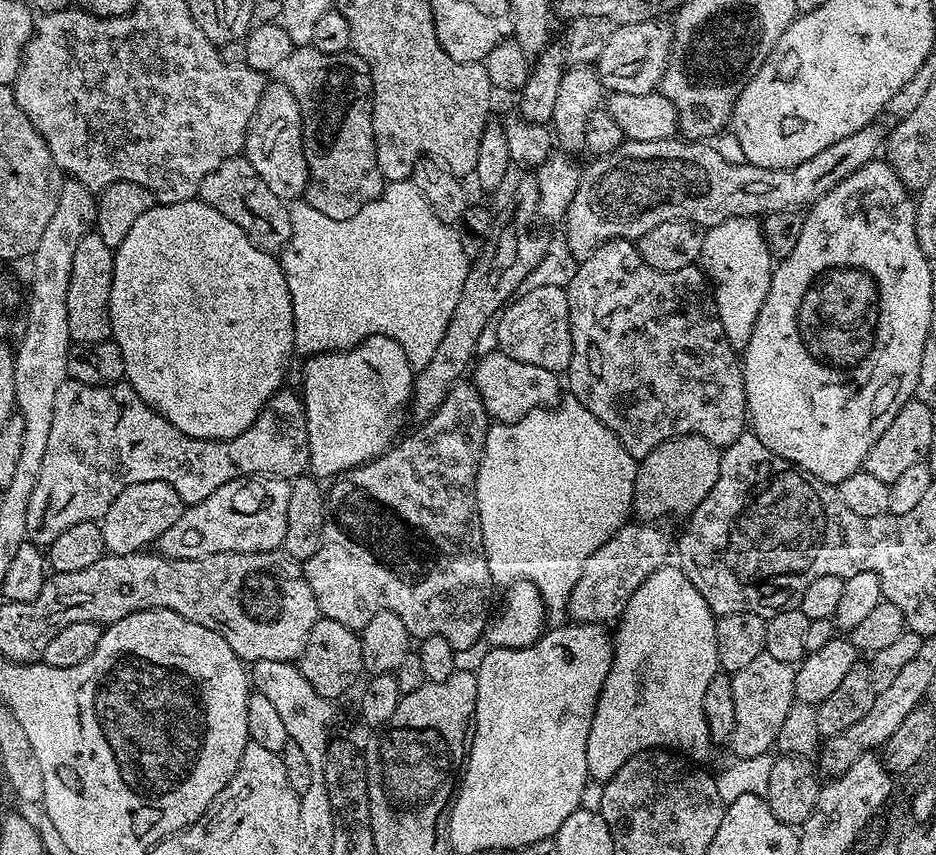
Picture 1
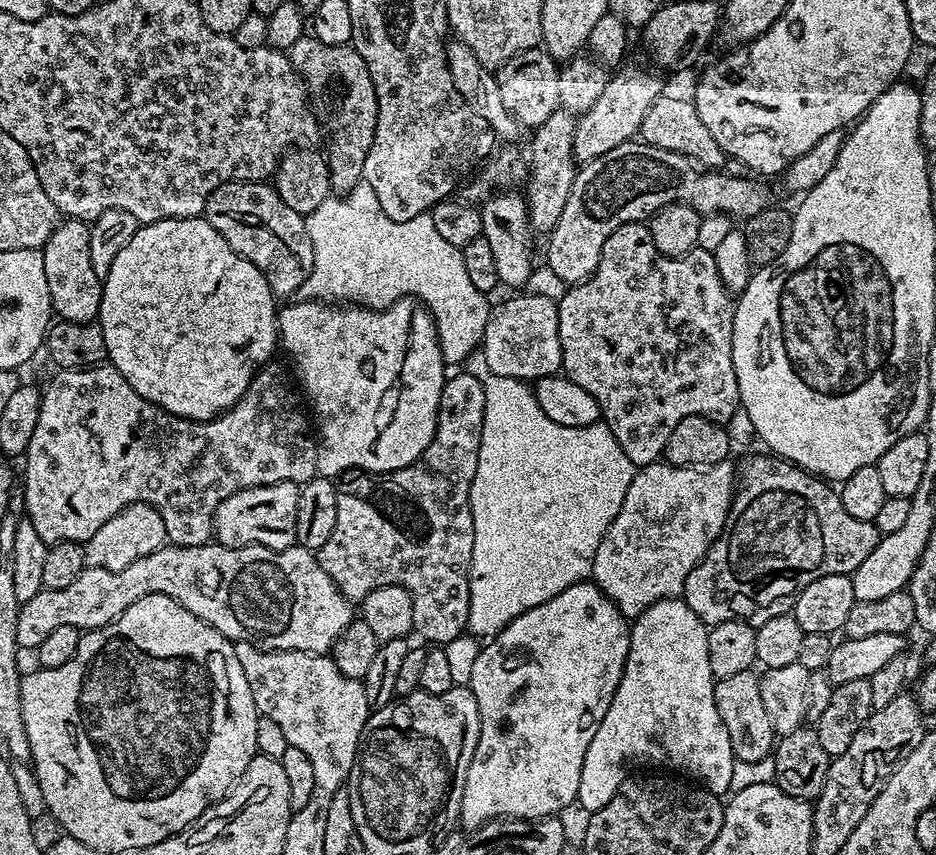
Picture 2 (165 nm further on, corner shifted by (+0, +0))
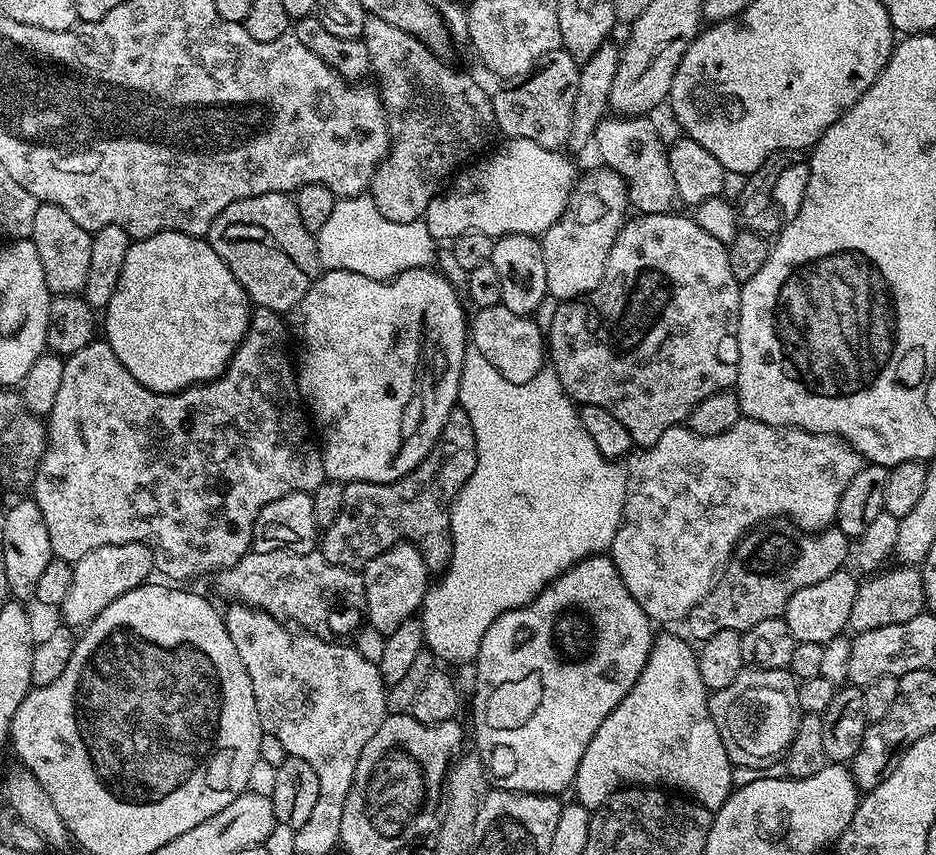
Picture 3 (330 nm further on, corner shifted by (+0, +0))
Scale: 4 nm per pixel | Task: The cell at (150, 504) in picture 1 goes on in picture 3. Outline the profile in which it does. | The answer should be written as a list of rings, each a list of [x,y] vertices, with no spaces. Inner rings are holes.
[[[126,542],[114,546],[98,546],[98,550],[90,550],[90,554],[82,554],[72,564],[70,591],[58,606],[58,612],[65,625],[73,630],[83,630],[110,606],[122,594],[149,583],[154,572],[154,552],[146,544]]]

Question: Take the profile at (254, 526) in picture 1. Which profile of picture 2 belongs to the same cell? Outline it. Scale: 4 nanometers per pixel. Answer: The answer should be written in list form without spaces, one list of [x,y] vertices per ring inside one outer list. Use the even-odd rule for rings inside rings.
[[[278,482],[265,488],[247,488],[230,494],[230,498],[223,500],[216,507],[216,513],[212,515],[212,530],[215,543],[225,544],[227,548],[245,548],[251,544],[257,544],[275,552],[293,547],[296,544],[299,497],[300,485],[294,482]]]

